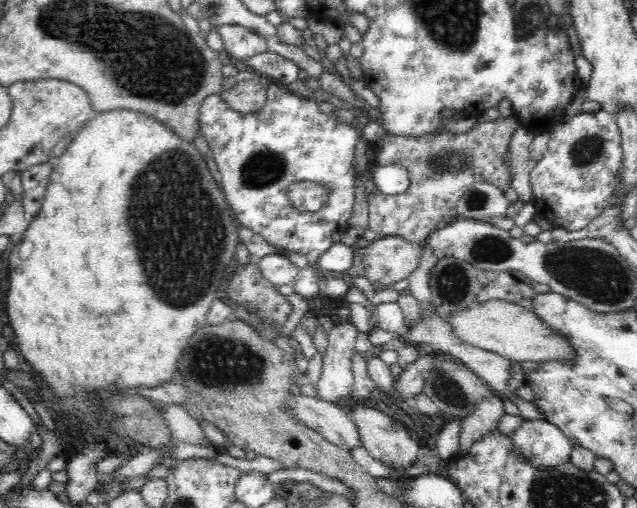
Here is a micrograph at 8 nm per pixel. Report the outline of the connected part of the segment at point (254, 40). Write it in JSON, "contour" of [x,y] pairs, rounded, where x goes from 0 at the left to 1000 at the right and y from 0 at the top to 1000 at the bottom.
{"contour":[[[345,49],[342,63],[352,81],[352,112],[356,118],[378,118],[421,100],[416,75],[378,49]]]}

